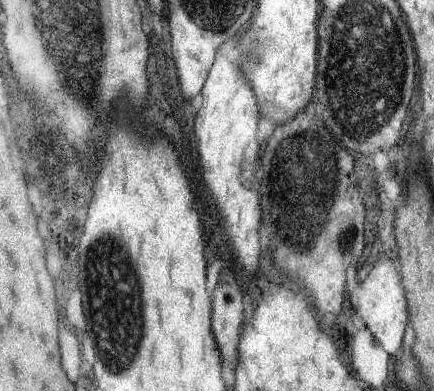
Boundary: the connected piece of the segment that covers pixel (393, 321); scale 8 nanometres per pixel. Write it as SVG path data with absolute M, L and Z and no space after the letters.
M375 261L369 273L362 282L350 293L350 304L354 314L364 321L371 335L379 345L391 356L399 349L403 329L407 325L407 301L405 291L399 285L399 273L391 261Z

